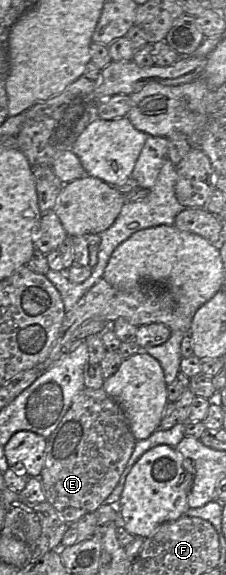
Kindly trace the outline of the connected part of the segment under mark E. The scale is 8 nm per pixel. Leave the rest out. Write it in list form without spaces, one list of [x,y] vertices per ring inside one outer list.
[[[84,388],[75,397],[56,429],[47,438],[45,464],[39,477],[46,501],[55,508],[65,523],[75,522],[104,504],[118,484],[136,441],[120,406],[103,388]]]

